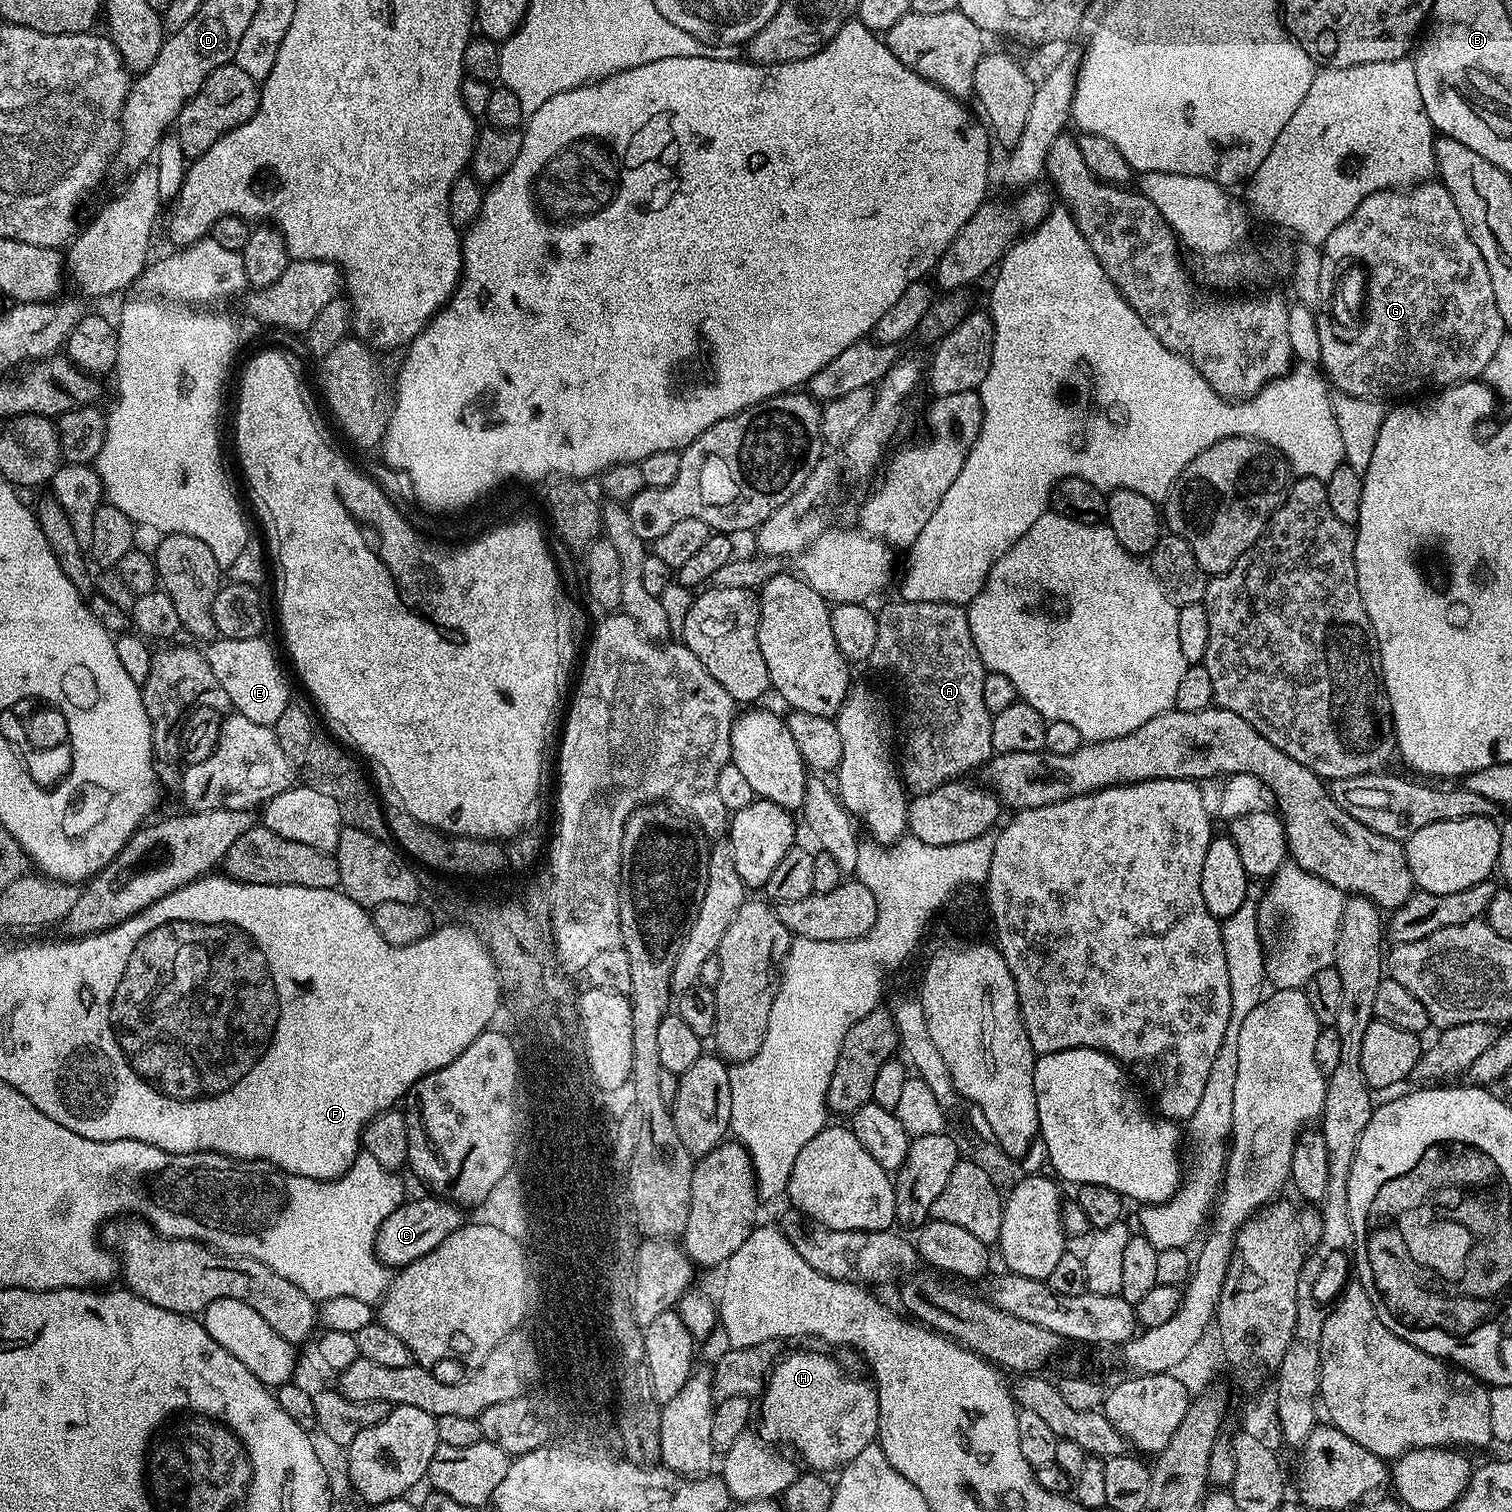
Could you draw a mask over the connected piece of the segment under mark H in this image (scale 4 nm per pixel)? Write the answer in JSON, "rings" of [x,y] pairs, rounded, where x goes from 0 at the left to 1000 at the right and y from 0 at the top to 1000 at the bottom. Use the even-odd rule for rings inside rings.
{"rings":[[[545,894],[517,896],[508,908],[508,914],[502,924],[501,939],[502,937],[502,949],[514,956],[522,955],[540,975],[552,974],[567,964],[580,952],[582,946],[579,915],[563,910]]]}

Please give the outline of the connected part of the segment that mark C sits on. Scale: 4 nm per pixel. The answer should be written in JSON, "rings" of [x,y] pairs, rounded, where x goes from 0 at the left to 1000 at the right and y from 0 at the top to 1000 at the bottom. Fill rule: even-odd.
{"rings":[[[285,792],[286,794],[272,794],[265,796],[255,808],[250,813],[249,819],[249,831],[261,840],[267,839],[271,835],[284,829],[284,827],[289,825],[300,813],[306,811],[304,807],[305,800],[296,792]]]}

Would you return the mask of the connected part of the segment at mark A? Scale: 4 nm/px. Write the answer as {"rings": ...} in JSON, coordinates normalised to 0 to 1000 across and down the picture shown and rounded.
{"rings":[[[595,398],[590,399],[588,402],[581,403],[579,408],[581,414],[581,422],[577,431],[577,437],[582,438],[587,444],[591,444],[595,449],[595,452],[598,454],[598,460],[601,462],[601,487],[598,489],[598,505],[597,503],[597,518],[601,524],[608,525],[614,524],[620,520],[628,518],[630,515],[637,514],[637,511],[640,511],[642,508],[647,509],[656,502],[656,475],[657,472],[652,470],[652,464],[649,462],[649,451],[652,446],[652,442],[649,435],[644,426],[644,422],[640,413],[640,404],[634,399],[621,399],[620,398]]]}

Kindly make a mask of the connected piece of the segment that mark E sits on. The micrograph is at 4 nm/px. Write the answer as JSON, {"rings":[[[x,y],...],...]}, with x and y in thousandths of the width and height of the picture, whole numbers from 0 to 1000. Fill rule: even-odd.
{"rings":[[[172,421],[168,423],[149,423],[145,421],[141,423],[136,428],[135,432],[137,437],[139,438],[140,443],[142,444],[144,453],[148,455],[148,457],[151,458],[157,473],[163,474],[165,478],[171,479],[182,481],[185,473],[189,470],[189,467],[193,462],[193,458],[192,458],[188,444],[179,427],[175,424],[175,422]]]}

